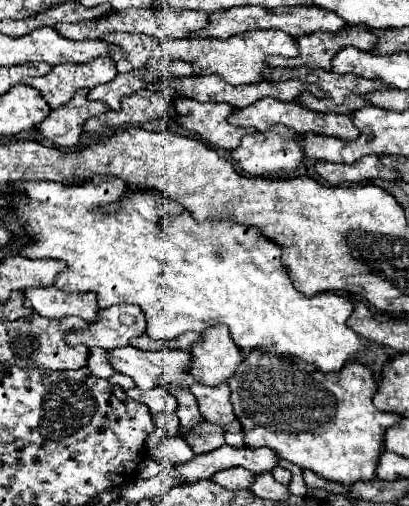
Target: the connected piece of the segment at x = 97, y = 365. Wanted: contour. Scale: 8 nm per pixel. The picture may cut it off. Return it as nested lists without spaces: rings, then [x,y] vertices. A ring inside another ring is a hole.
[[[90,348],[88,352],[90,352],[90,356],[88,356],[86,368],[90,368],[90,372],[94,376],[98,376],[98,378],[110,378],[114,374],[114,368],[110,366],[110,362],[106,358],[106,350]]]

